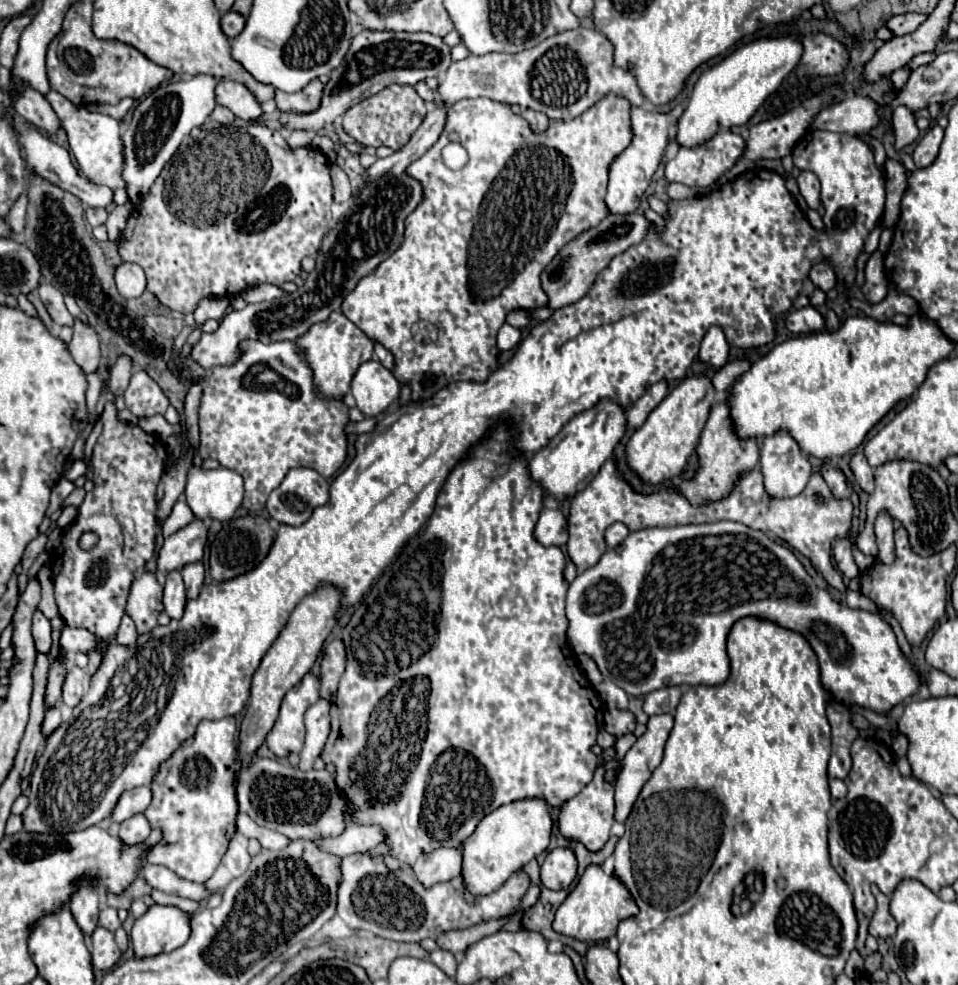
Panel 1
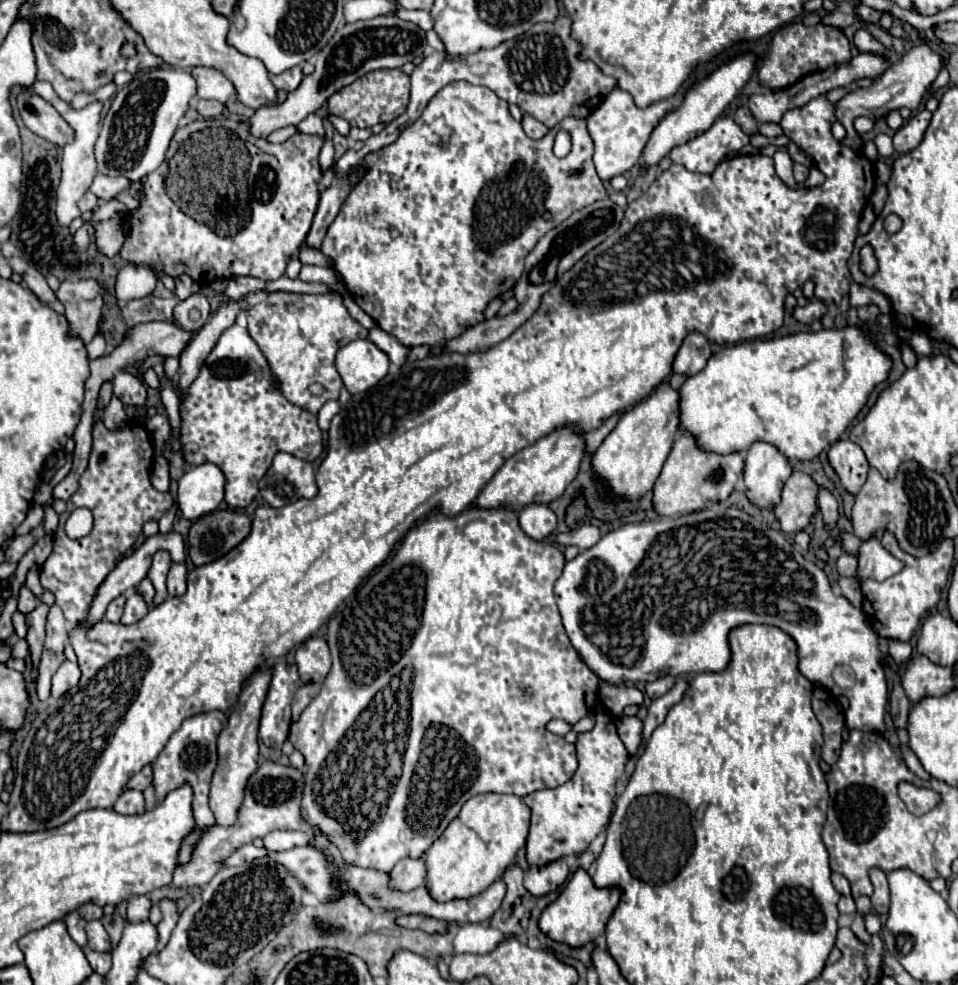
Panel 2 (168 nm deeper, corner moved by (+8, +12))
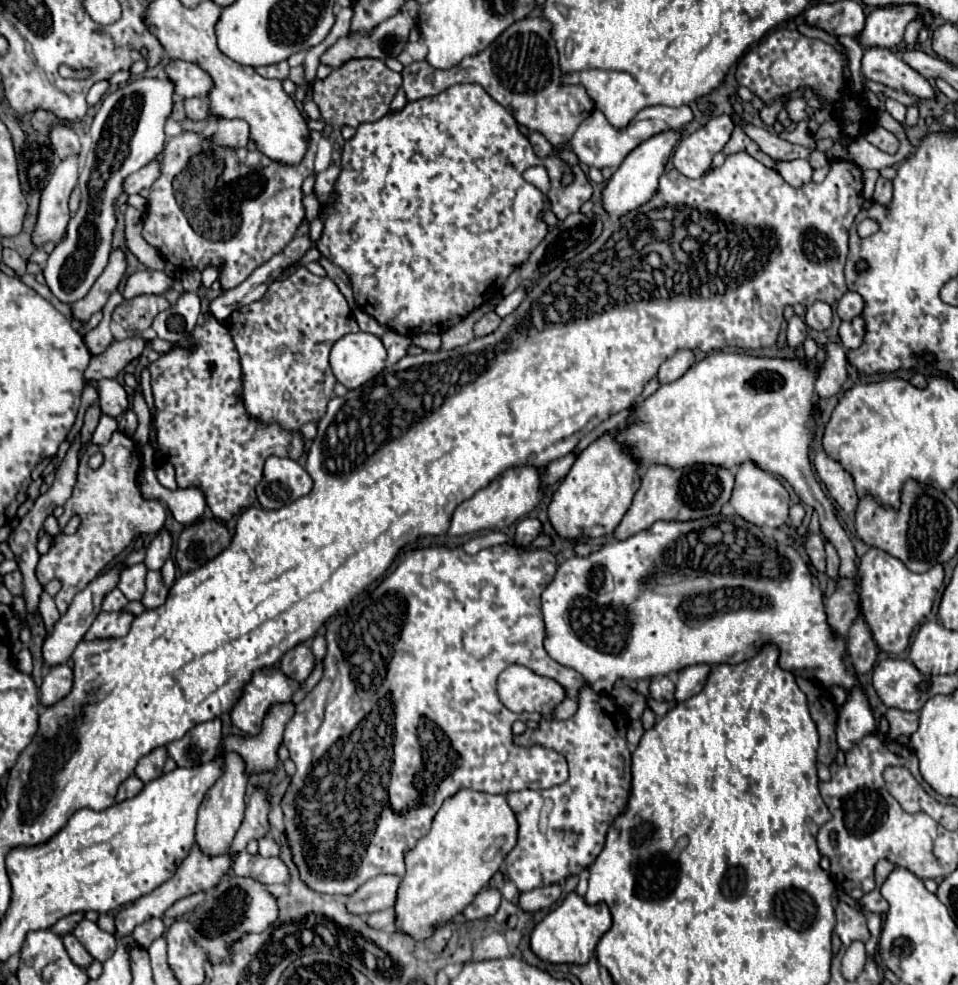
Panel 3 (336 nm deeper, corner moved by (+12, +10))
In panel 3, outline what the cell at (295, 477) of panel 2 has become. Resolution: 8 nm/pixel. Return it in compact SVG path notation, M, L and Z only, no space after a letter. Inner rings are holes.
M269 457L263 469L263 479L257 485L257 499L265 509L281 509L313 487L309 473L293 459Z

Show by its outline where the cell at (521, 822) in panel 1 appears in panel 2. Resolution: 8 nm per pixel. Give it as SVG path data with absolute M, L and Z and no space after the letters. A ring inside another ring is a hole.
M481 793L465 801L459 815L427 849L425 885L435 901L471 899L495 883L513 863L529 833L529 807L517 795Z

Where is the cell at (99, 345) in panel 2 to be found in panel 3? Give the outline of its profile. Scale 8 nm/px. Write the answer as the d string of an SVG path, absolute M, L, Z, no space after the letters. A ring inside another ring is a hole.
M119 291L111 293L107 305L103 307L103 319L101 319L101 323L99 323L95 329L91 329L91 331L87 331L87 333L83 335L85 345L87 345L87 349L91 351L91 355L99 355L99 353L103 353L103 351L109 347L109 343L113 341L113 335L111 335L111 331L109 331L111 311L113 311L121 301L123 301L123 297L121 297Z

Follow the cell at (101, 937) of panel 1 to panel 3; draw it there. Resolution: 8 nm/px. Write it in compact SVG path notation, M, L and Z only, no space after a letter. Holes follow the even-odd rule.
M83 919L75 929L73 929L73 935L79 939L79 943L91 953L93 959L105 963L113 951L115 951L115 937L101 931L97 927L97 923L93 921L87 921Z

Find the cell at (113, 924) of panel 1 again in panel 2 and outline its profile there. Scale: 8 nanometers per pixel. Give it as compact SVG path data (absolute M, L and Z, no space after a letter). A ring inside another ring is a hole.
M85 903L85 905L81 905L77 911L79 911L79 915L81 915L85 921L93 921L93 919L101 919L101 917L103 917L103 909L97 907L97 905L93 905L93 903Z

